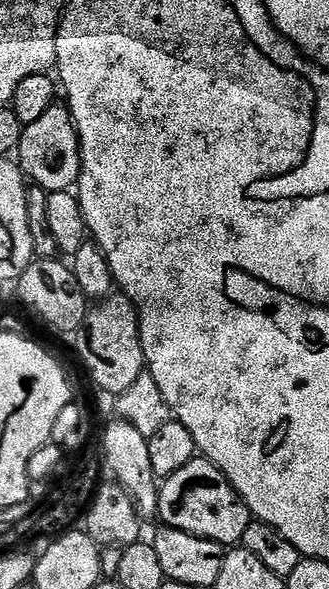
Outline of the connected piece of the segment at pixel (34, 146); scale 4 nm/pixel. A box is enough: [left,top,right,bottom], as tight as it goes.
[17,105,81,191]

